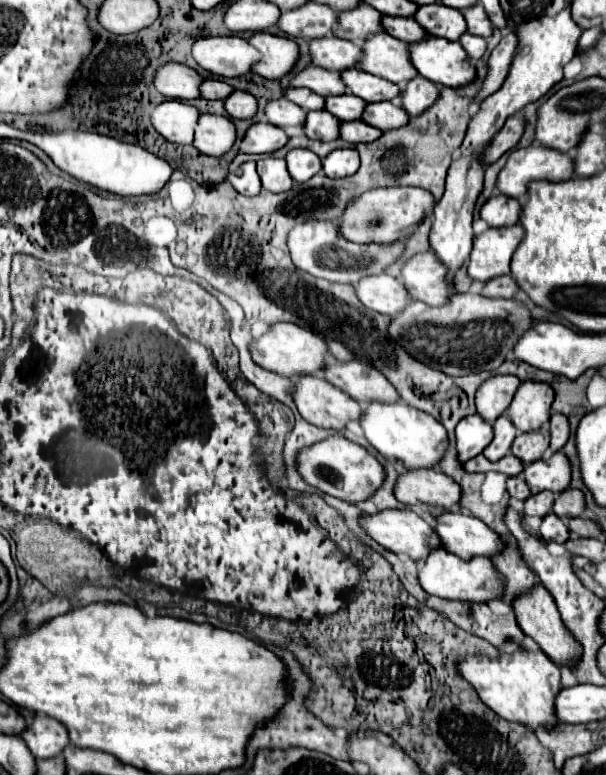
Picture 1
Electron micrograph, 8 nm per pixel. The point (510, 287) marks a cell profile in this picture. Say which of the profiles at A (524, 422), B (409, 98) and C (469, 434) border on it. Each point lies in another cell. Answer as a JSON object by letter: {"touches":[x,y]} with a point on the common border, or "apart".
{"A":"apart","B":"apart","C":"apart"}

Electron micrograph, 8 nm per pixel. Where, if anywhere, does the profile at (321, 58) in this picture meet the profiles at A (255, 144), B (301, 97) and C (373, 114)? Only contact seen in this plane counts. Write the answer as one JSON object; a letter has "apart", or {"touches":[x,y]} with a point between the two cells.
{"A":"apart","B":"apart","C":"apart"}

